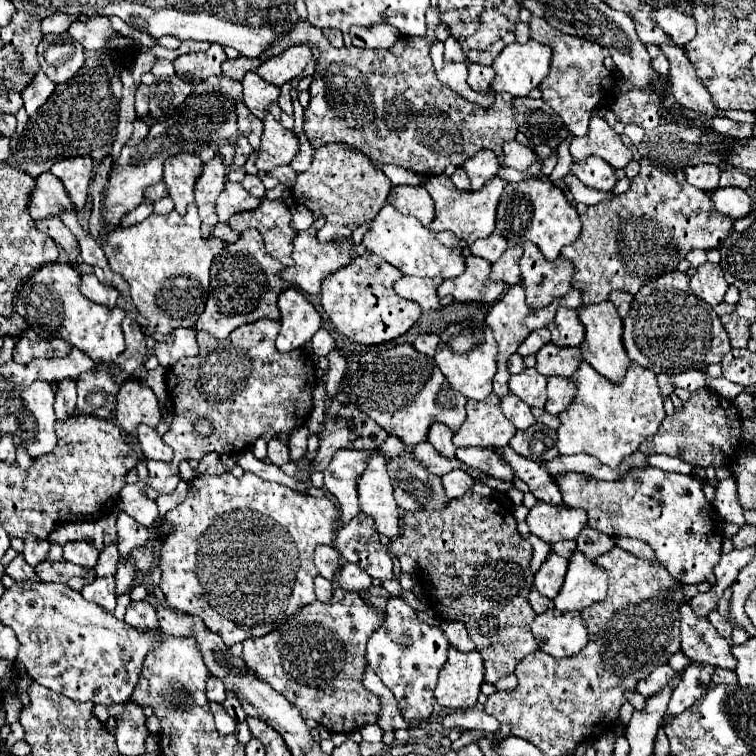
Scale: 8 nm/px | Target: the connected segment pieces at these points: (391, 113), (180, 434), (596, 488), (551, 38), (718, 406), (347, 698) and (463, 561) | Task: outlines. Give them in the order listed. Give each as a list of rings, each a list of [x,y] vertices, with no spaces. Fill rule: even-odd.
[[[430,7],[426,11],[428,31],[424,37],[404,35],[390,49],[374,51],[358,47],[336,49],[328,43],[322,29],[316,29],[306,21],[298,21],[296,27],[292,27],[292,39],[294,39],[292,45],[308,43],[320,49],[320,67],[316,67],[314,71],[314,81],[310,85],[310,103],[308,109],[304,111],[304,127],[302,127],[310,145],[318,149],[328,143],[350,143],[354,147],[360,147],[364,155],[368,155],[372,161],[380,165],[398,165],[414,173],[420,173],[424,177],[440,175],[448,163],[460,167],[466,161],[466,157],[472,157],[482,149],[494,151],[500,165],[504,165],[502,145],[504,141],[512,141],[518,133],[518,123],[512,111],[514,97],[508,93],[496,93],[494,107],[482,109],[476,103],[466,101],[448,85],[444,85],[436,77],[430,59],[430,47],[438,41],[434,33],[438,23],[440,23],[440,11],[438,7]]]
[[[258,319],[254,323],[242,325],[234,329],[224,341],[206,335],[206,331],[196,331],[200,353],[196,357],[186,357],[174,363],[166,371],[166,389],[170,395],[170,401],[174,405],[174,421],[170,429],[164,433],[164,443],[174,449],[172,463],[160,463],[160,461],[148,461],[148,483],[144,487],[144,495],[152,501],[156,501],[162,493],[172,493],[176,485],[180,483],[178,475],[178,463],[182,459],[196,459],[200,461],[206,453],[228,453],[238,455],[252,447],[256,439],[266,431],[276,431],[278,439],[288,441],[290,433],[304,425],[312,413],[312,391],[316,385],[316,371],[310,355],[304,349],[294,349],[290,353],[280,353],[274,347],[276,335],[280,331],[280,323],[274,319]],[[198,419],[208,419],[212,423],[212,433],[208,437],[202,437],[194,431],[194,423]]]
[[[646,467],[646,471],[632,471],[622,481],[600,481],[592,479],[588,475],[580,475],[576,471],[568,471],[556,477],[556,485],[562,493],[564,507],[572,509],[586,509],[588,511],[588,527],[606,533],[610,537],[634,537],[648,543],[658,561],[668,567],[668,571],[680,579],[682,583],[712,583],[712,569],[720,561],[720,549],[722,539],[720,537],[720,517],[714,511],[714,507],[704,497],[704,487],[712,485],[716,487],[716,479],[700,479],[696,475],[678,475],[678,473],[666,473],[656,467]]]
[[[532,15],[530,21],[530,39],[544,43],[552,49],[552,63],[550,63],[550,73],[544,77],[540,83],[542,99],[562,117],[564,125],[568,131],[576,137],[584,137],[588,131],[588,121],[590,121],[590,111],[604,99],[606,91],[614,87],[614,77],[612,73],[604,67],[604,55],[602,47],[594,41],[580,39],[566,35],[546,23],[546,19]]]
[[[704,389],[694,391],[680,409],[674,409],[674,413],[662,421],[658,433],[648,437],[640,445],[640,451],[644,451],[646,455],[664,453],[672,457],[682,457],[696,467],[730,467],[740,447],[740,431],[742,421],[734,403],[724,399],[720,393]]]
[[[336,589],[328,603],[316,601],[304,605],[276,631],[264,637],[246,639],[242,643],[244,645],[242,659],[248,663],[248,667],[252,667],[252,671],[256,671],[256,675],[260,675],[260,679],[270,683],[288,701],[296,703],[296,707],[302,711],[306,719],[316,719],[330,733],[348,735],[368,723],[376,723],[376,715],[378,715],[376,695],[368,693],[368,689],[360,683],[360,675],[364,675],[364,665],[366,665],[364,659],[366,641],[382,623],[384,623],[384,615],[380,615],[380,611],[372,611],[372,607],[368,607],[360,599],[360,593]]]
[[[468,491],[460,499],[452,499],[442,511],[408,511],[402,517],[400,533],[390,541],[390,553],[398,557],[408,555],[416,561],[420,585],[426,591],[430,607],[444,621],[462,621],[466,625],[468,637],[484,659],[486,683],[496,683],[500,677],[510,675],[520,659],[538,649],[530,633],[530,623],[536,613],[528,603],[528,593],[534,581],[530,569],[532,545],[520,537],[514,515],[498,499]]]

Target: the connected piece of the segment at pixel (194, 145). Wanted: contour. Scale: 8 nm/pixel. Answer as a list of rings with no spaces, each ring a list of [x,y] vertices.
[[[226,75],[208,77],[194,87],[192,95],[184,101],[184,107],[178,107],[170,119],[162,123],[158,121],[150,127],[150,133],[146,135],[144,143],[136,147],[126,145],[120,157],[114,161],[110,175],[108,175],[108,187],[104,191],[102,225],[106,227],[108,223],[108,227],[118,227],[124,215],[142,203],[144,191],[162,179],[162,167],[164,167],[166,157],[172,157],[180,151],[200,153],[204,145],[210,145],[210,143],[222,145],[222,141],[236,137],[238,133],[236,109],[234,109],[236,99],[242,99],[240,81],[230,79]]]

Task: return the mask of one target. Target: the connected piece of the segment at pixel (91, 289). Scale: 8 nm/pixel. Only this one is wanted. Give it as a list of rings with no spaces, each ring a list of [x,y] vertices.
[[[94,273],[82,275],[80,291],[82,291],[82,295],[88,297],[90,301],[100,303],[100,305],[106,305],[106,307],[114,307],[114,305],[116,305],[116,299],[118,299],[118,295],[120,295],[114,287],[102,285],[102,283],[96,279]]]

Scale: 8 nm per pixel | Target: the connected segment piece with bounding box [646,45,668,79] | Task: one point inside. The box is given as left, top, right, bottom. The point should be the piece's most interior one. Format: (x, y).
(659, 62)

